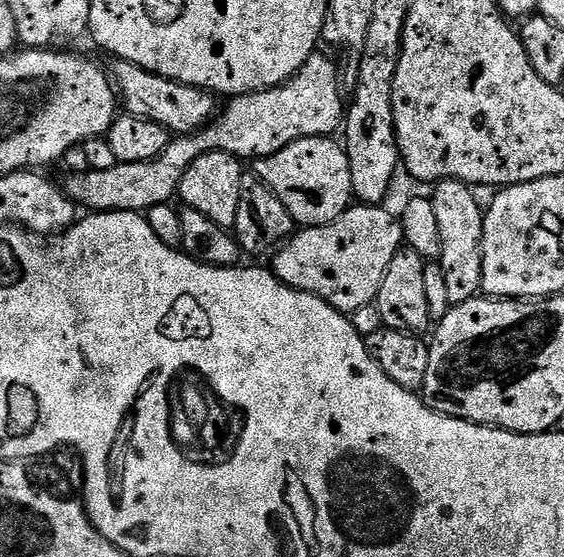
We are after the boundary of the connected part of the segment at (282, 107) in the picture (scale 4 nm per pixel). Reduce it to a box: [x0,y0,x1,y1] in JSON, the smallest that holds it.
[65,52,345,214]

